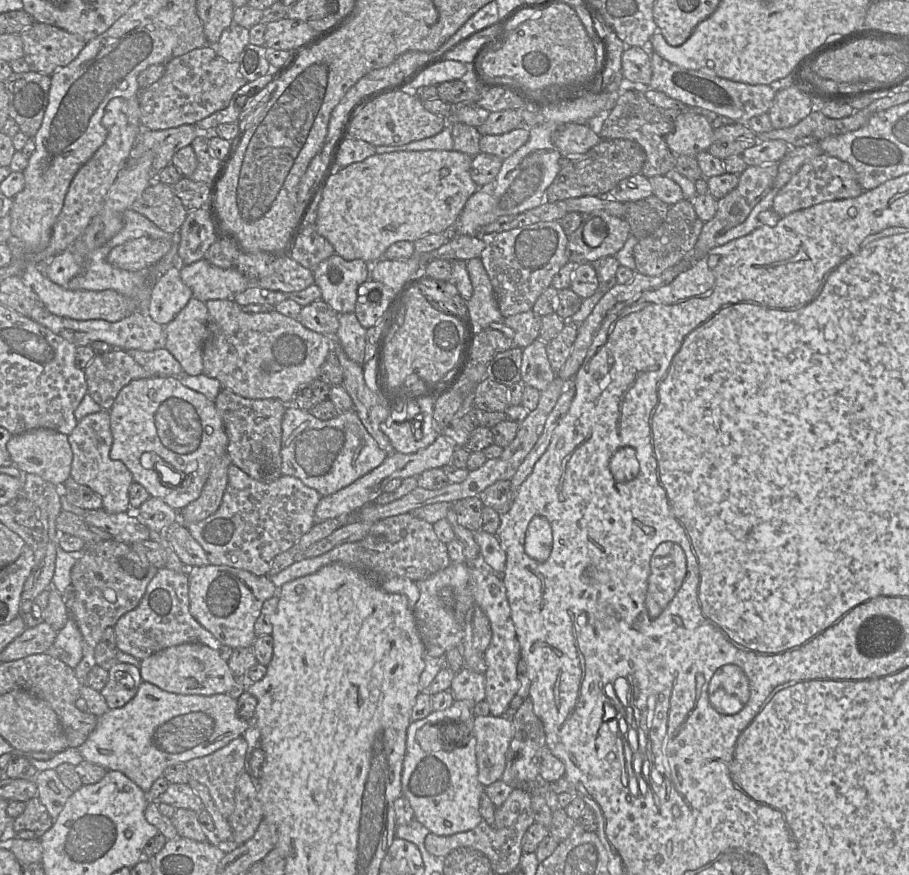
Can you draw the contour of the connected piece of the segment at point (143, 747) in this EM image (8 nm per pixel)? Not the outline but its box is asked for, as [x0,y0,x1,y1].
[78,681,251,794]

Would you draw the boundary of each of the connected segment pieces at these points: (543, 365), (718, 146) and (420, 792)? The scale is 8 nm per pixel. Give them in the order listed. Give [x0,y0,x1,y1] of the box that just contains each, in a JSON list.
[[522,338,556,391],[709,122,756,160],[401,700,484,836]]

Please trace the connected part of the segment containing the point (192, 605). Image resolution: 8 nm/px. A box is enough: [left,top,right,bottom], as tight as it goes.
[188,564,278,648]

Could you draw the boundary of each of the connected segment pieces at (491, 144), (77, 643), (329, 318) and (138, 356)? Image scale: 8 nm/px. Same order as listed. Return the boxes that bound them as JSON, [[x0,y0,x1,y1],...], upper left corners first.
[[479,128,529,160],[46,617,82,668],[299,299,339,338],[126,348,183,376]]

